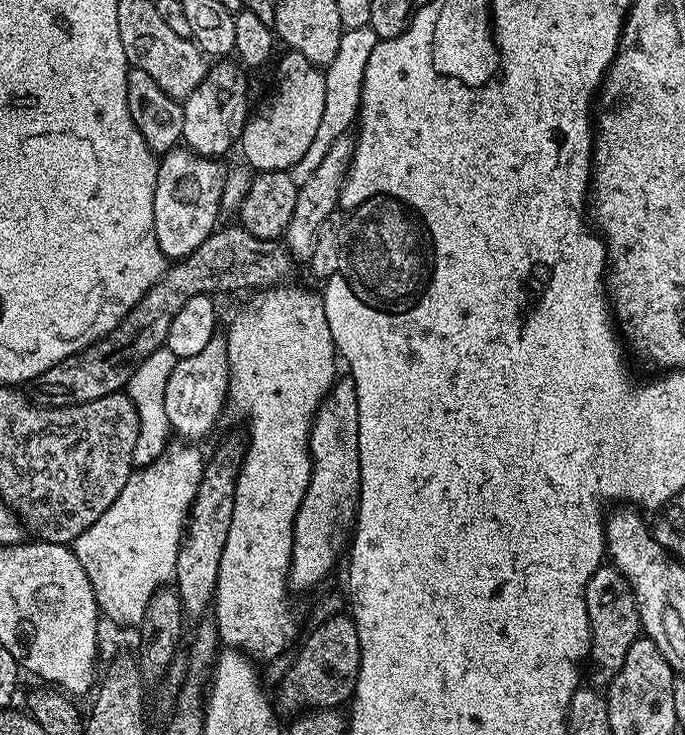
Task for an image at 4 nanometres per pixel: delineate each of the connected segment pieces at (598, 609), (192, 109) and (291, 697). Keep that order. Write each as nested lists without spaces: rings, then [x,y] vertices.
[[[602,566],[594,570],[584,591],[584,597],[592,635],[592,645],[588,647],[588,660],[590,665],[592,664],[591,683],[607,686],[612,683],[618,670],[622,670],[622,662],[626,662],[626,653],[630,651],[630,646],[634,646],[634,642],[641,639],[638,602],[628,579],[617,568],[611,566]]]
[[[230,62],[213,63],[204,75],[204,81],[182,101],[182,140],[198,156],[222,158],[231,148],[233,151],[250,115],[248,84],[243,76],[245,73],[235,63],[226,63]]]
[[[341,614],[330,617],[308,633],[310,634],[304,640],[304,649],[295,653],[292,667],[278,685],[279,707],[284,707],[288,712],[293,711],[292,713],[317,708],[339,709],[340,704],[347,705],[351,701],[358,682],[360,643],[356,623],[352,621],[351,615]]]

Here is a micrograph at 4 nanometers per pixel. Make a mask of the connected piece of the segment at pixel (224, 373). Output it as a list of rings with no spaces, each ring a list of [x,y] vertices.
[[[217,334],[216,336],[210,338],[210,342],[203,348],[199,354],[190,354],[190,358],[179,358],[176,361],[176,365],[174,366],[174,370],[170,374],[170,378],[166,382],[166,394],[164,395],[166,398],[166,418],[170,426],[172,427],[173,433],[177,437],[187,438],[189,441],[196,442],[199,441],[199,436],[204,436],[208,431],[211,430],[212,427],[216,424],[216,419],[220,416],[220,411],[223,410],[224,404],[226,408],[226,401],[228,400],[228,341],[225,339],[223,335]]]

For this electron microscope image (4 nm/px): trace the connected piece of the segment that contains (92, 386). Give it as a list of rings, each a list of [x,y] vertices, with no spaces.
[[[239,226],[217,227],[196,252],[169,267],[113,332],[62,358],[62,362],[50,366],[50,370],[31,380],[31,395],[49,408],[65,408],[82,402],[94,402],[94,398],[106,398],[106,394],[123,392],[133,383],[136,367],[150,354],[167,345],[170,322],[174,322],[174,314],[178,314],[178,310],[190,298],[216,292],[240,292],[243,288],[268,290],[279,285],[283,281],[280,279],[292,267],[294,261],[283,243],[254,238],[254,234]]]

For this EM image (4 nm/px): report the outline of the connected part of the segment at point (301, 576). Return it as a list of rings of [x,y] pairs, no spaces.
[[[344,374],[320,403],[320,410],[308,434],[312,477],[292,531],[292,565],[288,568],[288,582],[293,589],[312,588],[322,583],[331,574],[340,551],[341,556],[345,551],[346,537],[353,527],[360,498],[357,418],[356,383],[351,376]]]

